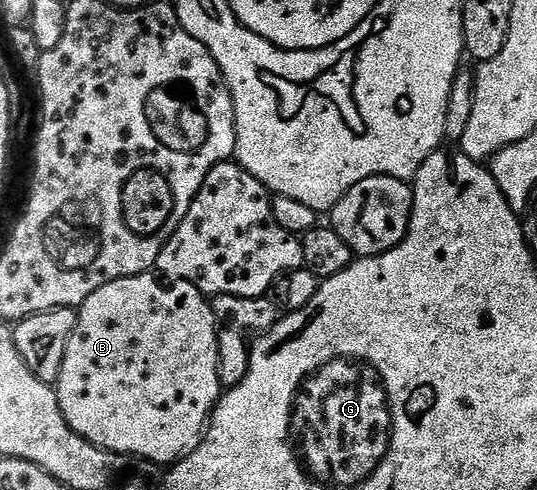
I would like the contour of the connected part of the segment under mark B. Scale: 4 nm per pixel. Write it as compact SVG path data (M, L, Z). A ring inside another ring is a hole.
M151 274L121 278L117 282L101 286L101 290L89 294L86 302L80 304L77 309L75 329L67 343L65 358L61 362L61 374L54 390L59 399L61 414L65 414L65 422L69 422L71 429L81 434L81 438L93 442L98 448L103 448L106 452L117 452L128 458L138 458L143 462L152 460L155 464L163 464L162 466L170 466L184 460L189 454L193 454L203 441L211 414L224 391L224 386L219 381L219 328L215 325L211 300L199 292L197 286L182 282L168 286L162 279Z

